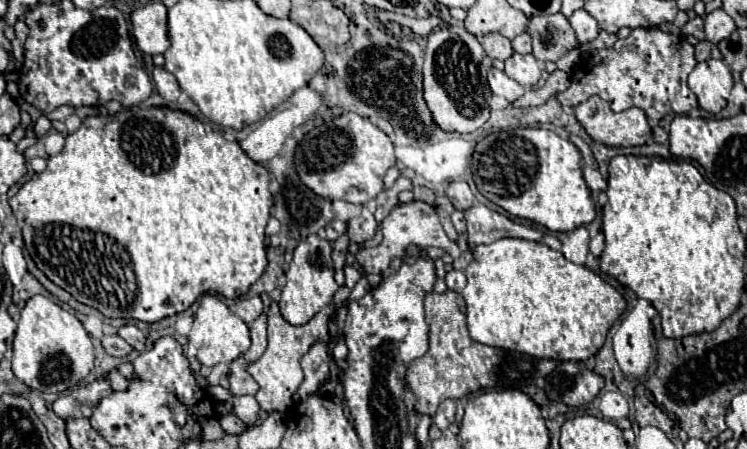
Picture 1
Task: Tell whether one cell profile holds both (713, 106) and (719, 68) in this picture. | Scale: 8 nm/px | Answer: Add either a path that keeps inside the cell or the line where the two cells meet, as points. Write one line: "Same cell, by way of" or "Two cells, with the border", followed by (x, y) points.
Same cell, by way of (711, 86)

